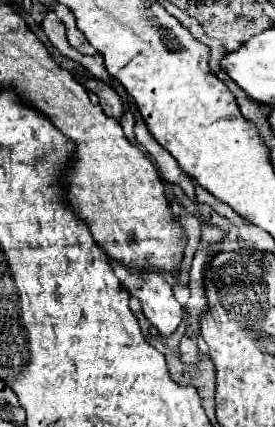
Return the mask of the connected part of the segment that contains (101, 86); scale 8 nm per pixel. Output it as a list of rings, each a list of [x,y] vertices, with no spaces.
[[[82,77],[80,83],[98,95],[100,99],[100,105],[104,109],[106,115],[114,115],[116,119],[120,119],[124,115],[124,105],[122,105],[122,99],[118,97],[118,93],[104,81],[98,81],[98,79],[92,79],[92,77]]]

